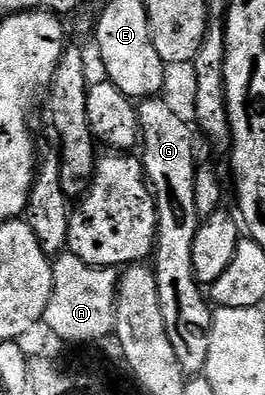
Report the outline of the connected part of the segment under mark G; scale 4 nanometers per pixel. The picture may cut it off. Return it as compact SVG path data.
M162 97L143 99L136 107L140 158L158 210L158 237L152 256L152 270L158 277L164 329L168 333L168 341L172 341L172 349L176 349L176 361L180 361L183 375L198 377L206 370L214 311L204 294L203 284L194 276L192 265L192 245L200 226L194 192L195 132L192 127L190 132L189 125L164 100Z

